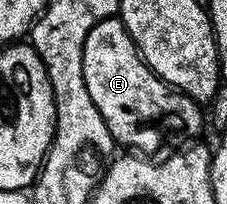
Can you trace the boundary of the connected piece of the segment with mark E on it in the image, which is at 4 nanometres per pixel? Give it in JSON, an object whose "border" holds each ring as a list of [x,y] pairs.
{"border":[[[120,16],[108,17],[91,27],[87,43],[83,43],[83,79],[87,82],[87,92],[91,94],[91,99],[95,99],[95,107],[99,107],[118,146],[134,145],[137,148],[134,150],[153,155],[160,145],[168,143],[172,133],[177,133],[180,129],[183,136],[193,137],[189,139],[200,138],[197,136],[201,133],[202,106],[154,73],[152,67],[141,57],[137,44],[131,39]]]}

